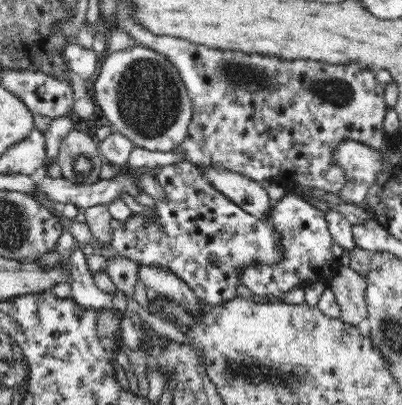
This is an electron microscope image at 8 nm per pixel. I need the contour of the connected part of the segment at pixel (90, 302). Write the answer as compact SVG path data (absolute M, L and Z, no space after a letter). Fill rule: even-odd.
M74 243L76 250L68 262L72 270L71 298L85 309L113 309L113 296L97 288L94 273L89 271L86 255L78 244Z

